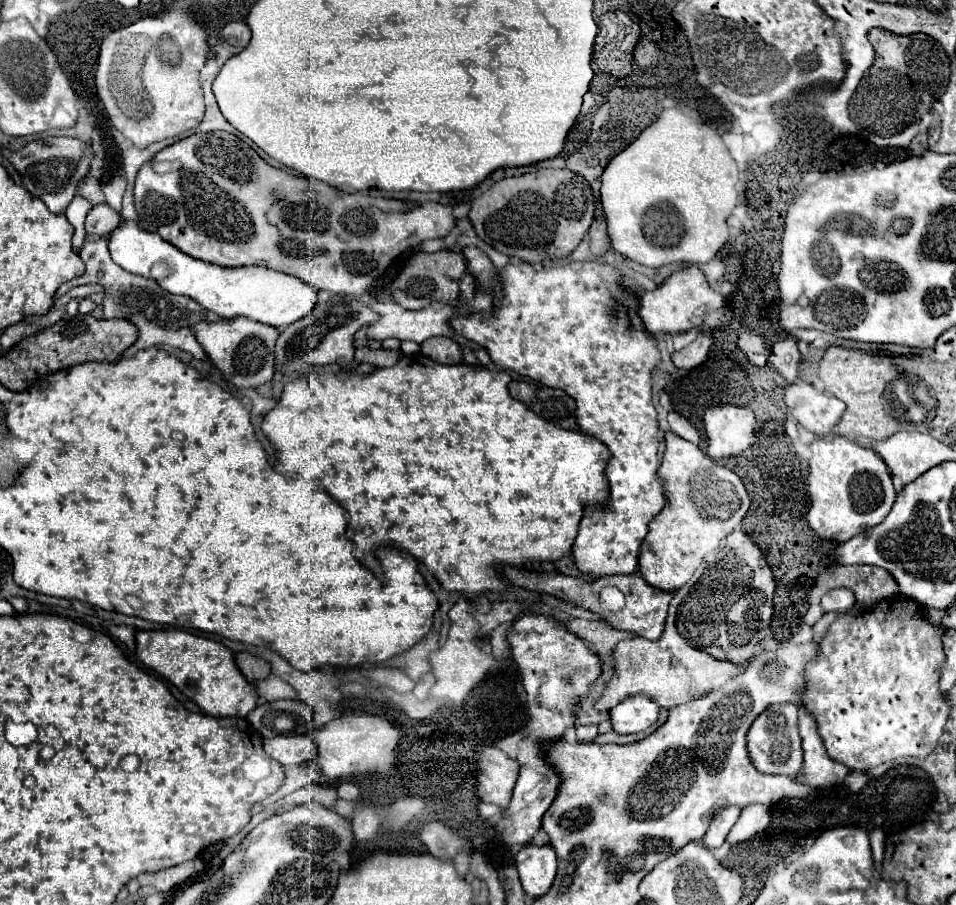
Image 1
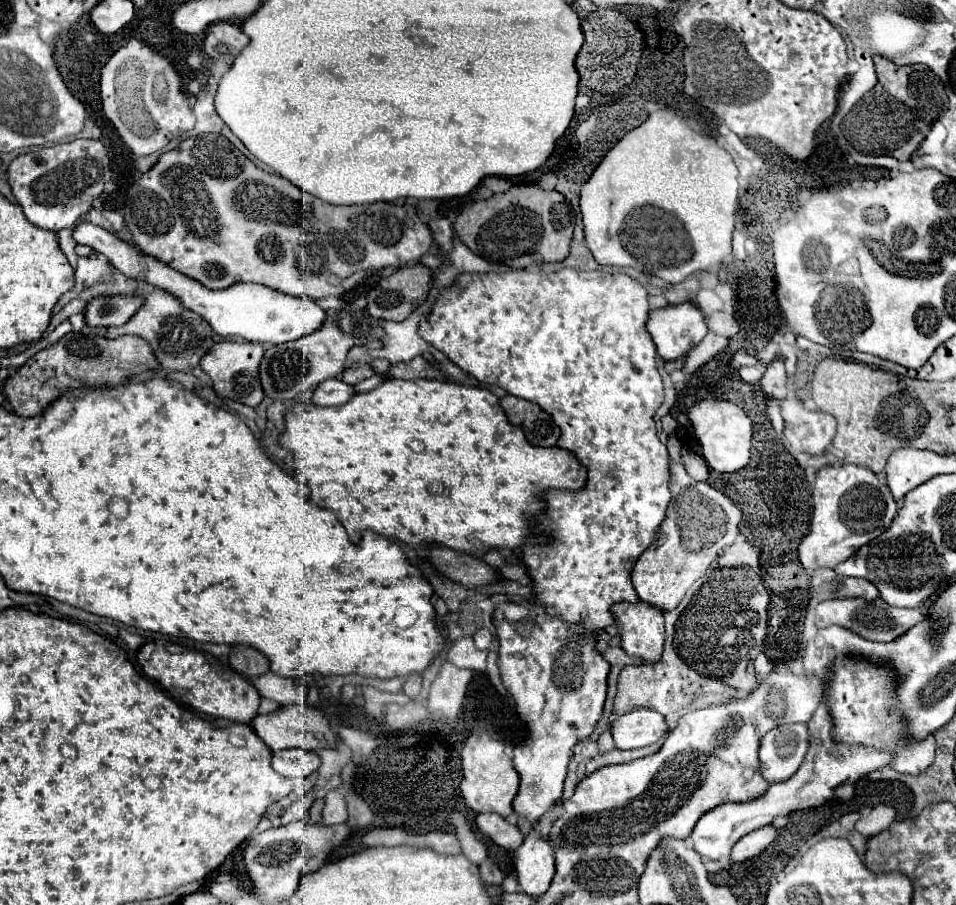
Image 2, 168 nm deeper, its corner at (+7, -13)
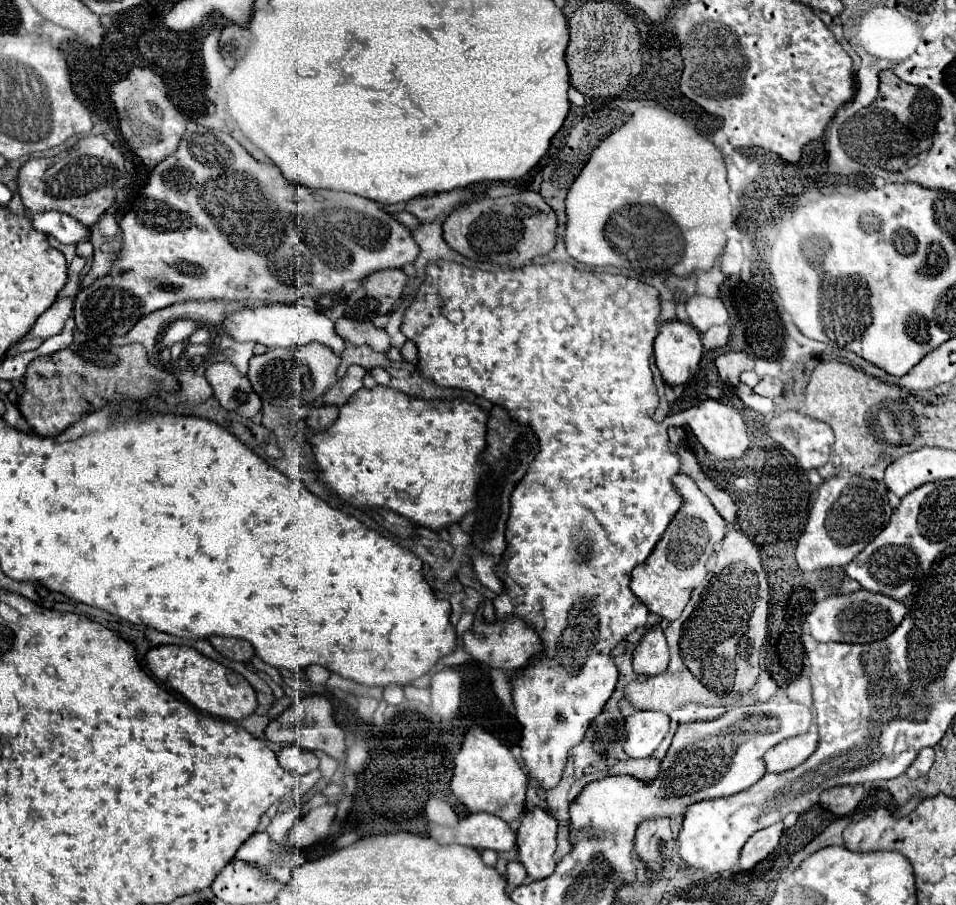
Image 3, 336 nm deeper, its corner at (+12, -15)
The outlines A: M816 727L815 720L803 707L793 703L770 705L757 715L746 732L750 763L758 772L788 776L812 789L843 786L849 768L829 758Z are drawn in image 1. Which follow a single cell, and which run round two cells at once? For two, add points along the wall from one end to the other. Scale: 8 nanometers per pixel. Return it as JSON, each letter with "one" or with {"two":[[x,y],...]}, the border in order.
{"A":{"two":[[800,707],[797,711],[797,730],[802,743],[803,762],[800,771],[794,778]]}}

